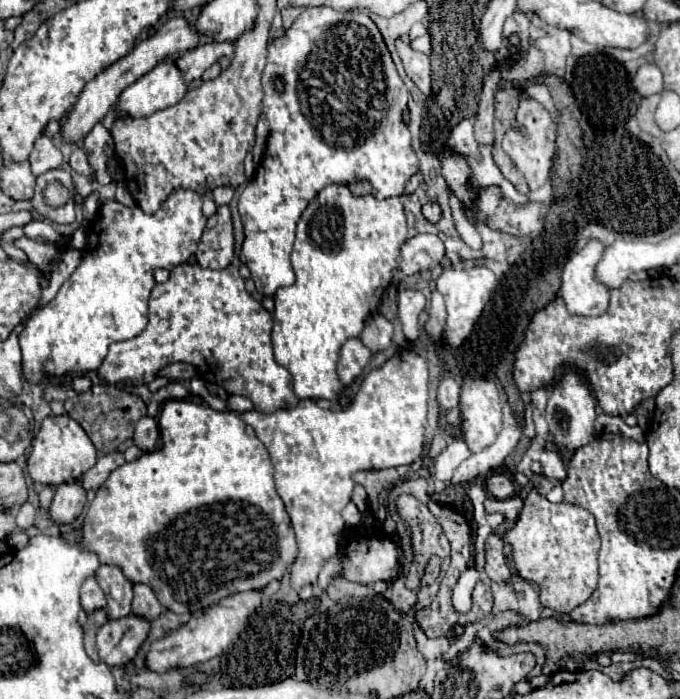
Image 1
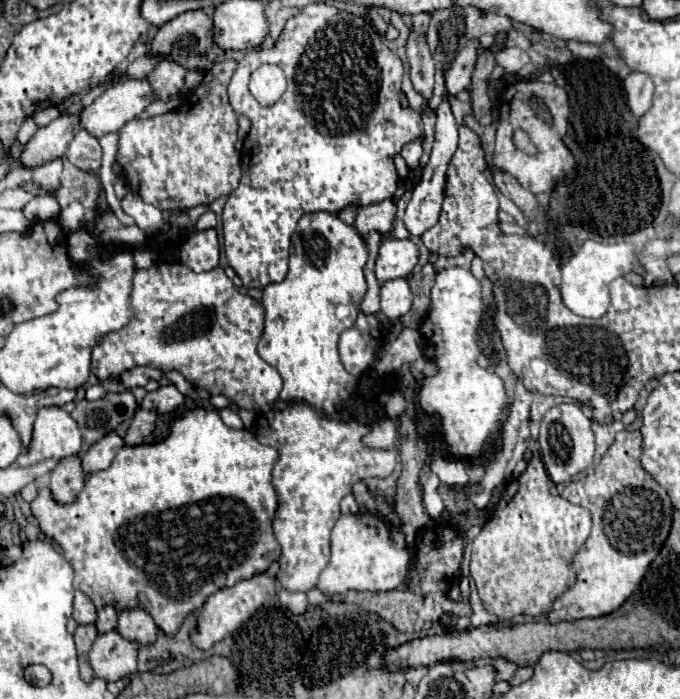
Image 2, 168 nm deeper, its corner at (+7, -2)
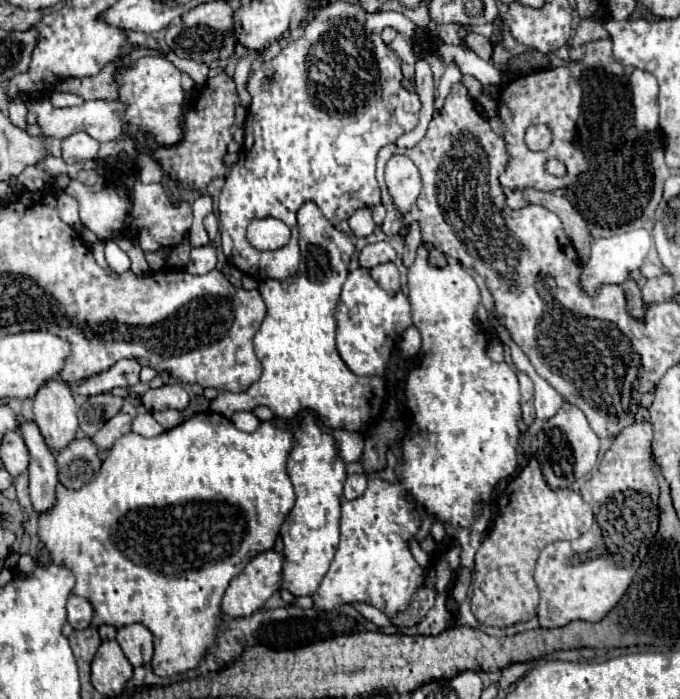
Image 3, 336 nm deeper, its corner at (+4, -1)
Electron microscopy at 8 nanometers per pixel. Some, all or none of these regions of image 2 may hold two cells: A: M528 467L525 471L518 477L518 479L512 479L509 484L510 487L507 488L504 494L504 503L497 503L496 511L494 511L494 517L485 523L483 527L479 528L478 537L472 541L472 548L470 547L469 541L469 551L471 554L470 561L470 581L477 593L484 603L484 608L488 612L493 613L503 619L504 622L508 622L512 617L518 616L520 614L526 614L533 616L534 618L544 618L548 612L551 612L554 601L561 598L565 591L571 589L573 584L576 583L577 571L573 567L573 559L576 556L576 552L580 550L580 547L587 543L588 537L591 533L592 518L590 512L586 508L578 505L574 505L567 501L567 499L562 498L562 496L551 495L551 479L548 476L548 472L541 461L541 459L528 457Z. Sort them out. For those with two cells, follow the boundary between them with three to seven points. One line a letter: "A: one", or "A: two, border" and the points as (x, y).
A: one

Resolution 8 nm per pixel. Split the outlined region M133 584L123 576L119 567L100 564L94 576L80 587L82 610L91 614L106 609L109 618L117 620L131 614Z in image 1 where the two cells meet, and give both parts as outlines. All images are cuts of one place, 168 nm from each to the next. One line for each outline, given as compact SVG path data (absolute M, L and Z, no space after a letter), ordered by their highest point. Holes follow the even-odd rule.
M100 564L94 577L106 598L106 612L109 618L117 620L131 614L133 584L123 576L119 567Z
M96 577L85 579L80 587L80 602L82 610L91 614L99 609L106 609L105 593L100 589Z

